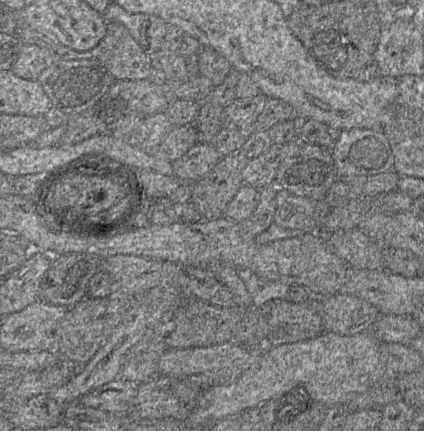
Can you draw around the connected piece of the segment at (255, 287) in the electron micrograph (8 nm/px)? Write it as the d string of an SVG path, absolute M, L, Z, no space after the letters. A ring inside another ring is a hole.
M238 269L238 273L244 282L251 297L253 307L261 307L274 299L287 299L290 285L263 279L249 269Z

